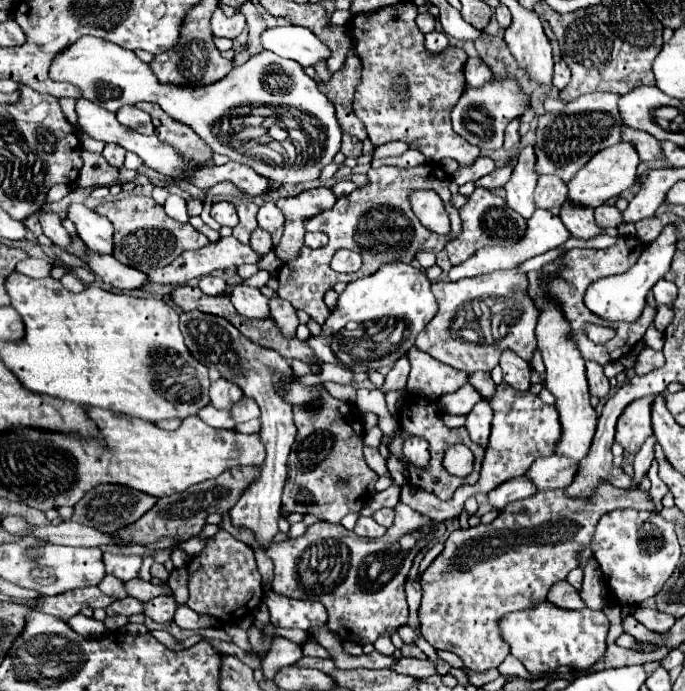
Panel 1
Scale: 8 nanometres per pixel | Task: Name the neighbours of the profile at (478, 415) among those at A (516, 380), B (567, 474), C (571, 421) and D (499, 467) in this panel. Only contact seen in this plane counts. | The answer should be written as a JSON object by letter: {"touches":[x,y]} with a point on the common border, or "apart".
{"A":"apart","B":"apart","C":"apart","D":{"touches":[490,423]}}

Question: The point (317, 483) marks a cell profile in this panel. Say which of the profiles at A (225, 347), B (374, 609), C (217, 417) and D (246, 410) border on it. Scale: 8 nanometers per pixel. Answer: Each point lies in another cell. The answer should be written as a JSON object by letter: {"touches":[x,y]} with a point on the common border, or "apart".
{"A":{"touches":[287,459]},"B":{"touches":[330,521]},"C":"apart","D":"apart"}

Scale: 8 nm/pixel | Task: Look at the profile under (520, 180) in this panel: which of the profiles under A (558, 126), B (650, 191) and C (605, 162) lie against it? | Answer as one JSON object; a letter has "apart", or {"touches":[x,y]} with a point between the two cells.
{"A":{"touches":[535,160]},"B":"apart","C":"apart"}

